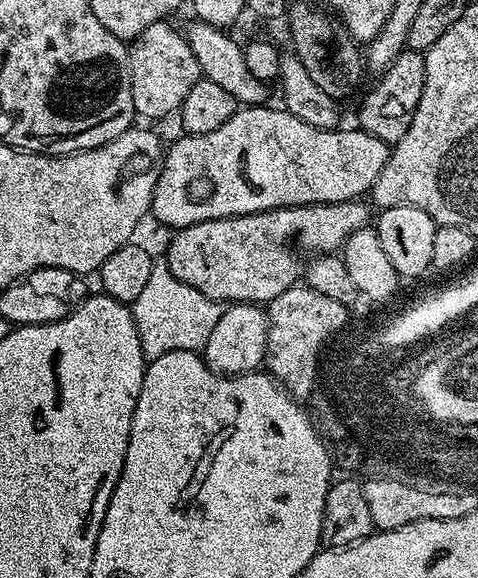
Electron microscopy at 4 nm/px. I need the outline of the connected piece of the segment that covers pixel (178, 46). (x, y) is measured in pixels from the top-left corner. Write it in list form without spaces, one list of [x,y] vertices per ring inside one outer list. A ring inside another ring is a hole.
[[[169,21],[147,25],[147,29],[143,29],[143,33],[132,40],[129,72],[134,112],[145,119],[165,119],[172,111],[173,114],[180,112],[183,97],[191,93],[191,85],[203,78],[199,61],[195,61],[195,53],[191,53],[191,45]]]

